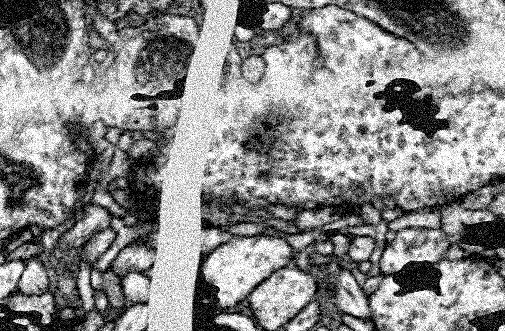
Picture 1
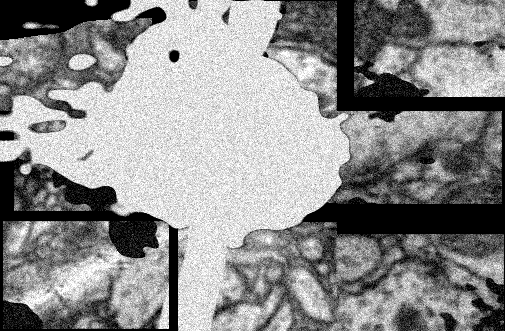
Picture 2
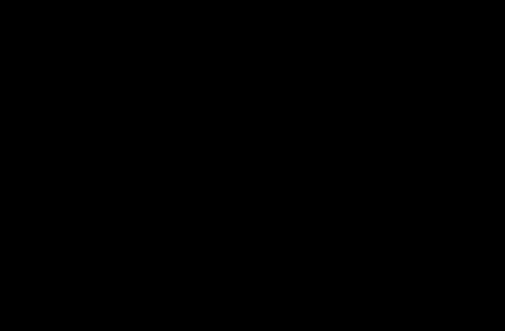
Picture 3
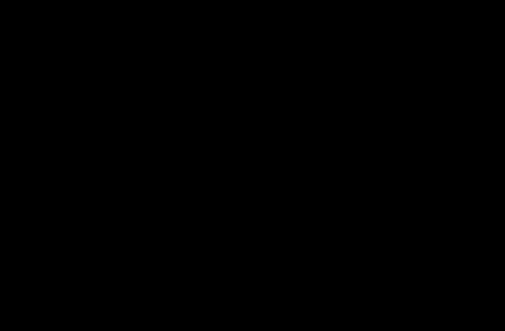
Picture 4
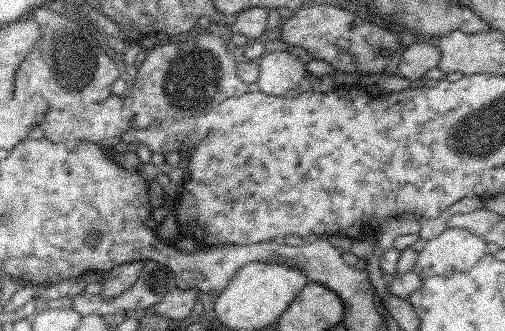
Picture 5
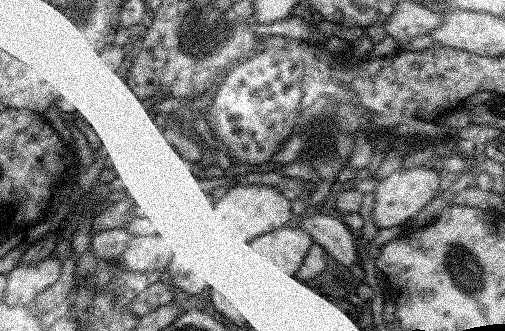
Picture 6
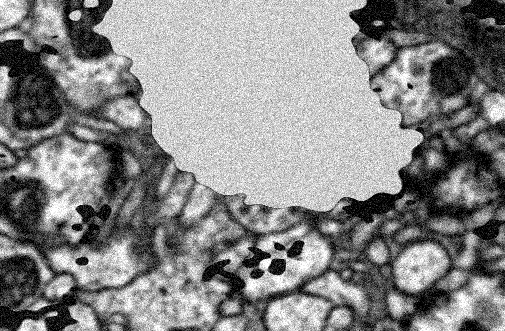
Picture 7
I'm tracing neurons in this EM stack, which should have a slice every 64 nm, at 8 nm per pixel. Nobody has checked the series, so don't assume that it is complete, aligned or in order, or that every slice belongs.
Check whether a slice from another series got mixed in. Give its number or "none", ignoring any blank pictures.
none

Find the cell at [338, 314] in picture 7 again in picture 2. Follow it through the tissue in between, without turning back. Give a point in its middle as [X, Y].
[279, 324]

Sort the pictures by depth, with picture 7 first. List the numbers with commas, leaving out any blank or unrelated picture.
7, 6, 2, 1, 5

